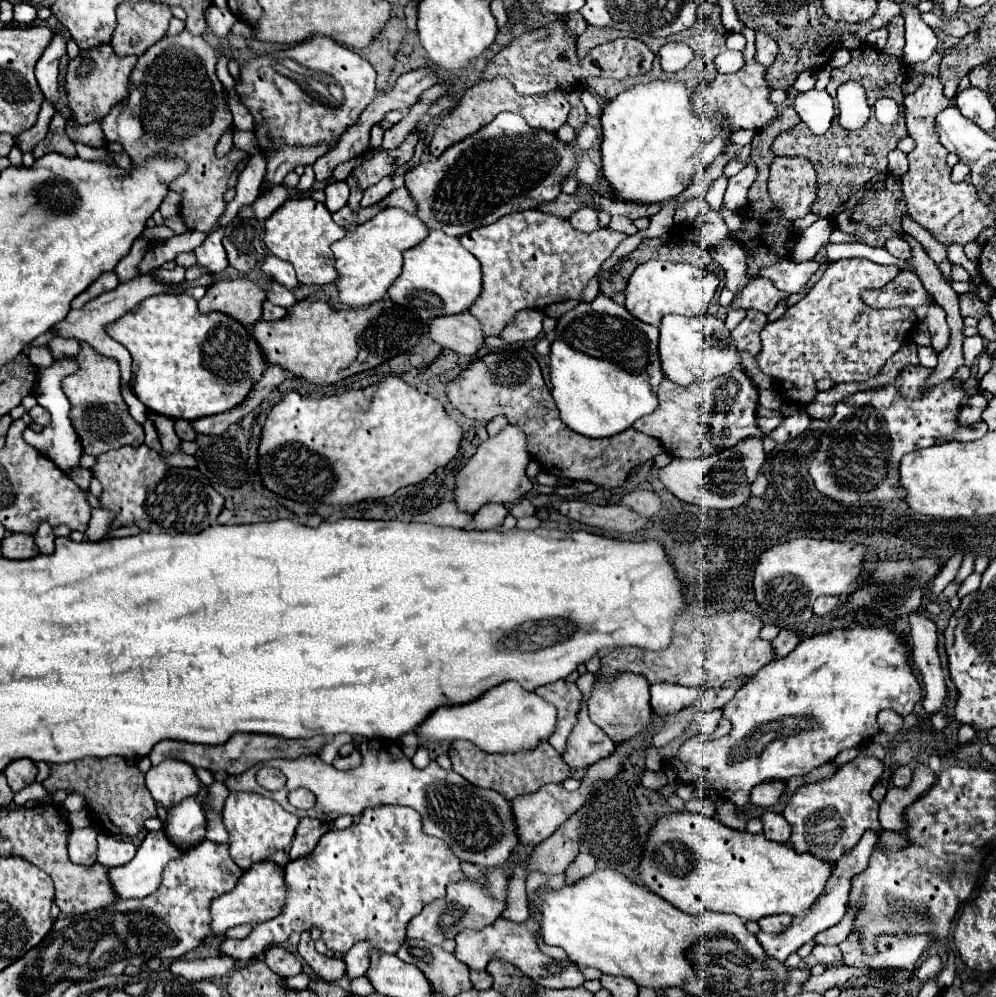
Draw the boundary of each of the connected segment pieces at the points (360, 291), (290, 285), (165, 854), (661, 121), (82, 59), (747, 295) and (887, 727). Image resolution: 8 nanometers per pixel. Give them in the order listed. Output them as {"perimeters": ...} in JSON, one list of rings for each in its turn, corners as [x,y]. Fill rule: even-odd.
{"perimeters":[[[[391,207],[359,225],[355,231],[347,231],[347,235],[331,245],[335,253],[335,267],[339,271],[337,289],[339,301],[347,307],[365,307],[373,301],[385,297],[387,289],[401,275],[403,267],[403,251],[419,245],[429,235],[425,223],[415,215],[407,213],[399,207]]],[[[267,255],[265,261],[261,263],[261,271],[269,277],[273,277],[277,283],[285,285],[287,289],[295,289],[299,285],[297,277],[295,277],[295,269],[289,261],[283,261],[275,255]]],[[[151,831],[145,841],[141,843],[141,847],[137,849],[137,855],[121,865],[121,867],[113,867],[109,869],[109,877],[111,877],[111,883],[115,887],[115,893],[121,897],[121,899],[141,899],[141,897],[147,897],[151,895],[157,887],[159,887],[159,881],[163,879],[163,871],[167,867],[167,863],[179,859],[183,855],[183,851],[179,847],[175,847],[163,831]]],[[[655,79],[651,83],[641,83],[619,93],[605,105],[601,115],[603,171],[609,185],[615,189],[615,193],[619,193],[619,197],[639,203],[663,203],[671,197],[677,197],[693,183],[697,167],[707,169],[717,157],[725,155],[725,147],[731,145],[729,139],[735,129],[719,125],[717,119],[699,119],[691,111],[691,95],[695,95],[695,91],[689,89],[683,81]]],[[[111,45],[95,47],[91,51],[81,51],[77,59],[73,59],[67,65],[67,97],[69,97],[69,107],[75,113],[75,119],[81,125],[101,121],[111,107],[119,105],[129,91],[129,75],[135,67],[137,57],[119,57]]],[[[755,277],[751,279],[751,283],[733,299],[731,307],[735,309],[757,309],[761,313],[771,313],[775,309],[775,305],[785,299],[787,293],[779,291],[769,279],[763,277]]],[[[883,709],[879,713],[877,721],[881,725],[881,731],[885,731],[885,733],[897,733],[903,727],[903,717],[891,709]]]]}

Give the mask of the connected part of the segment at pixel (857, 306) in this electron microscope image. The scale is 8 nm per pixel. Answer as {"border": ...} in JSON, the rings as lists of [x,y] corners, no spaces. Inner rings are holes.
{"border":[[[839,259],[829,263],[827,271],[821,279],[811,287],[805,299],[791,305],[785,315],[773,323],[767,323],[761,331],[763,349],[757,357],[761,371],[771,375],[781,385],[781,395],[785,401],[801,401],[809,403],[815,397],[815,383],[823,377],[833,381],[865,381],[879,373],[883,363],[901,347],[907,335],[917,325],[917,319],[909,307],[899,309],[873,309],[863,303],[861,293],[885,287],[895,275],[899,267],[879,265],[869,259]]]}

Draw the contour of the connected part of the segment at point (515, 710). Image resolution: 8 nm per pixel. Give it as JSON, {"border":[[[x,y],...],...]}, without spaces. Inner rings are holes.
{"border":[[[507,681],[491,687],[487,695],[471,703],[463,703],[463,707],[437,707],[413,733],[437,743],[465,739],[485,753],[517,753],[535,749],[541,741],[547,741],[555,731],[555,723],[557,711],[551,703],[545,703],[545,699],[533,691],[523,691],[515,681]]]}

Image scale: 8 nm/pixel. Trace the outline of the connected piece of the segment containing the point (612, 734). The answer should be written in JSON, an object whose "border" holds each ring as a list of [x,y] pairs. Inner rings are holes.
{"border":[[[625,673],[611,679],[609,683],[601,681],[601,675],[597,675],[597,681],[593,685],[591,699],[589,699],[589,717],[593,719],[595,725],[599,725],[609,735],[609,739],[613,739],[615,743],[621,743],[645,731],[647,725],[651,723],[653,711],[649,701],[651,701],[649,683],[643,675]]]}

